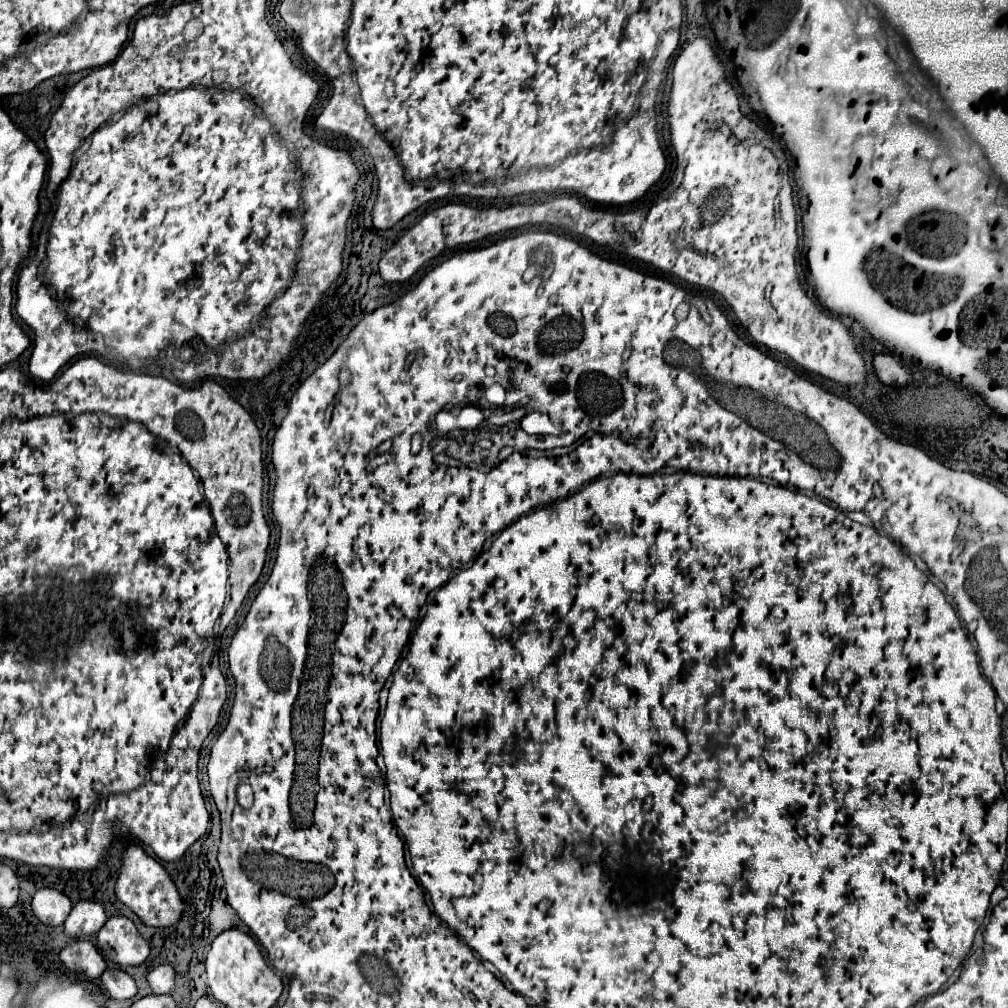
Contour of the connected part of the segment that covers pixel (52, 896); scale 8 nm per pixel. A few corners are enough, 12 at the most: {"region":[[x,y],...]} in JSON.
{"region":[[42,888],[32,912],[46,926],[60,926],[72,910],[68,896]]}

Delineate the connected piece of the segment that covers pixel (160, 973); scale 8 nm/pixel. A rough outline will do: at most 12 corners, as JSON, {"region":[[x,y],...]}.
{"region":[[170,964],[152,968],[146,978],[154,994],[176,988],[176,972]]}

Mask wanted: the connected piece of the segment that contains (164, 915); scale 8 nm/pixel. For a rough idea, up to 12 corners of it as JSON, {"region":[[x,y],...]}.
{"region":[[140,846],[122,852],[116,898],[146,926],[170,928],[184,902]]}

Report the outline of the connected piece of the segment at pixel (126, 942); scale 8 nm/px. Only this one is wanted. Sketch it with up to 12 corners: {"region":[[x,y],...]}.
{"region":[[126,916],[110,918],[96,944],[106,960],[140,966],[148,942]]}

